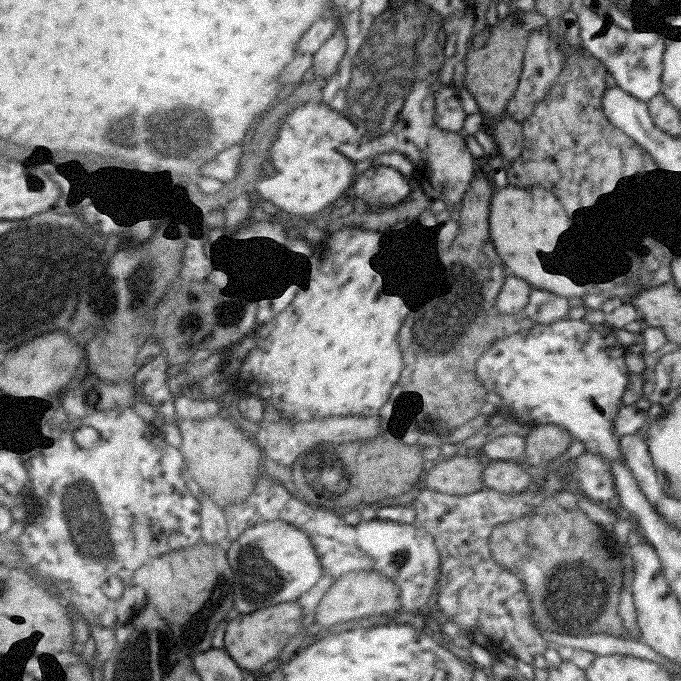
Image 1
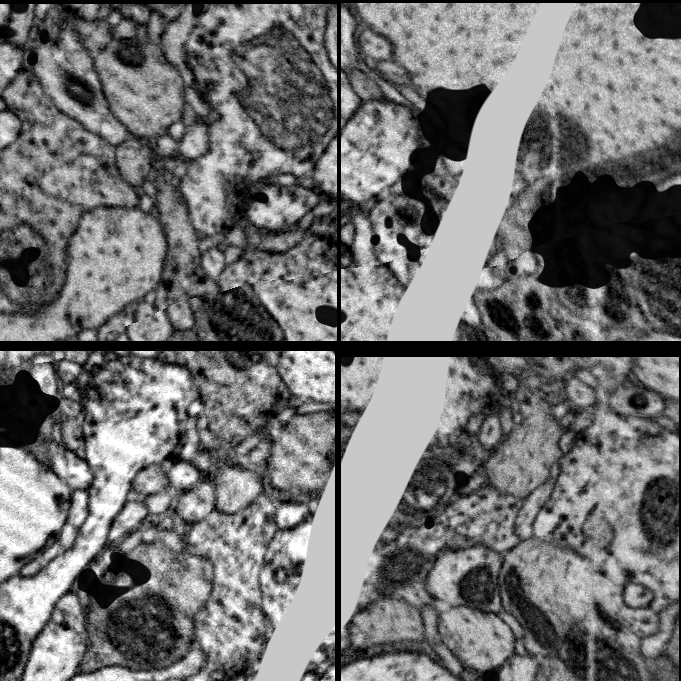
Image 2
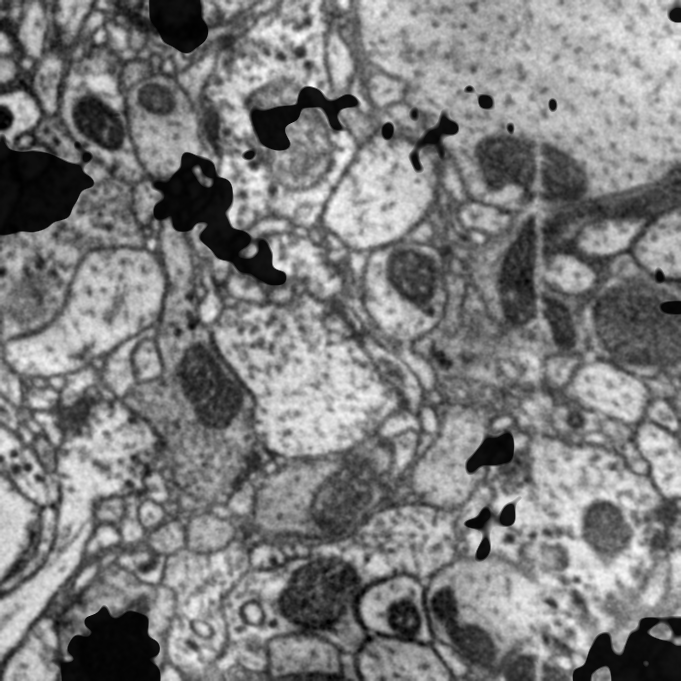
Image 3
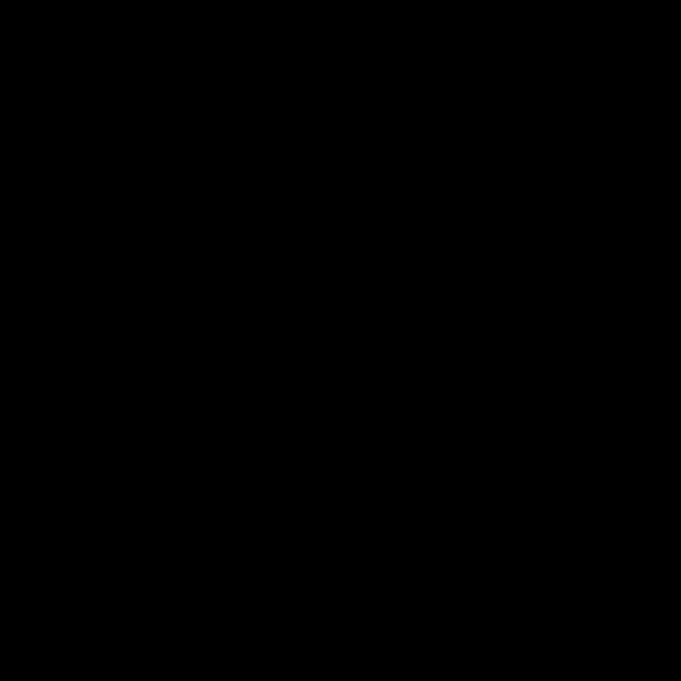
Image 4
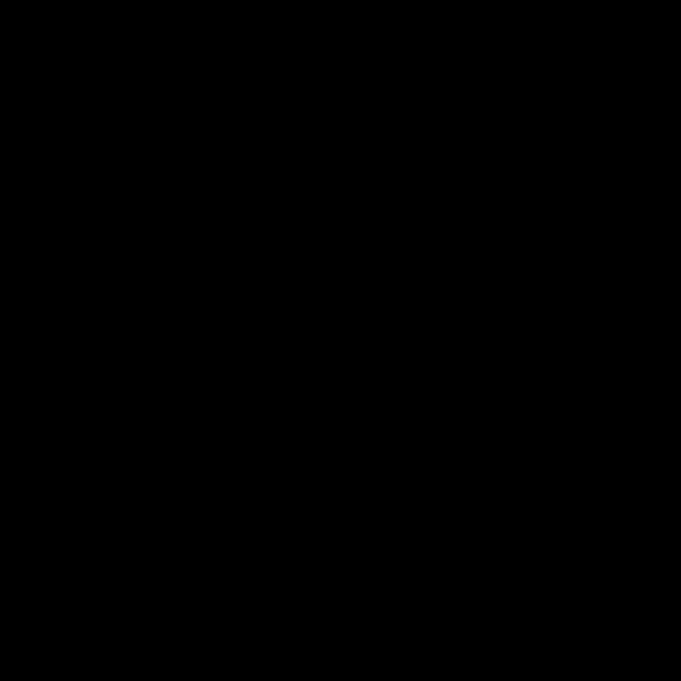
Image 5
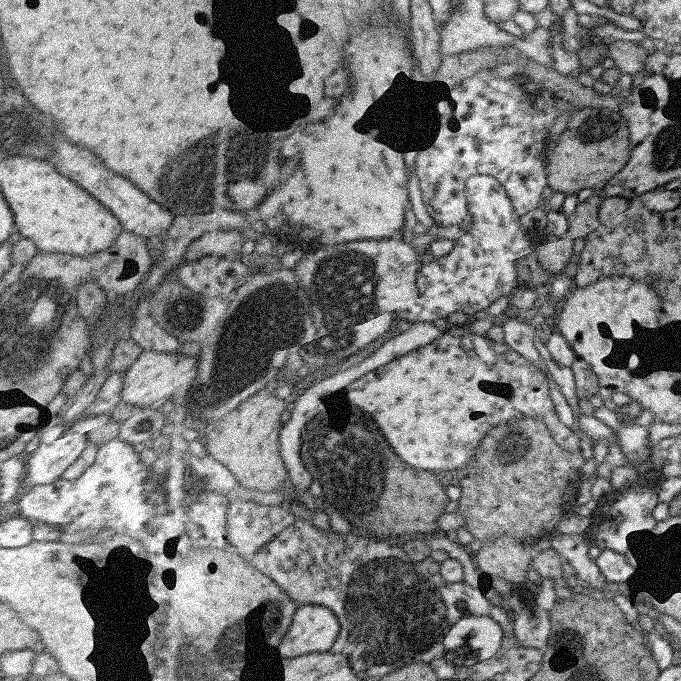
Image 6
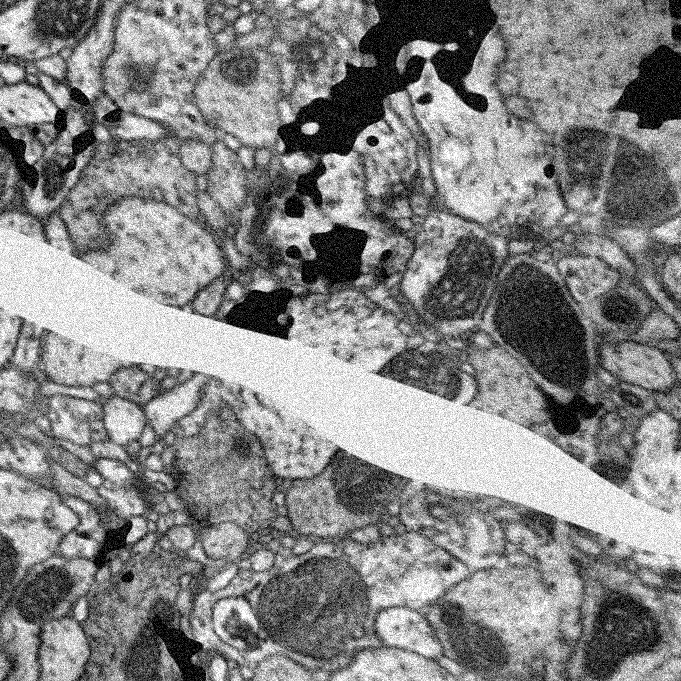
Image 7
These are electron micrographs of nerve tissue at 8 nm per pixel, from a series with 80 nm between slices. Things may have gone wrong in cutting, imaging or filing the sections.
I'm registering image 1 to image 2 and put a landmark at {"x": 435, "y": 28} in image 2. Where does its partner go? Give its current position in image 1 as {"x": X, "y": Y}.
{"x": 234, "y": 36}

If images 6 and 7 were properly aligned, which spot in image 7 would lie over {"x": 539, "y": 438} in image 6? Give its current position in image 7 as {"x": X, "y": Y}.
{"x": 218, "y": 427}

